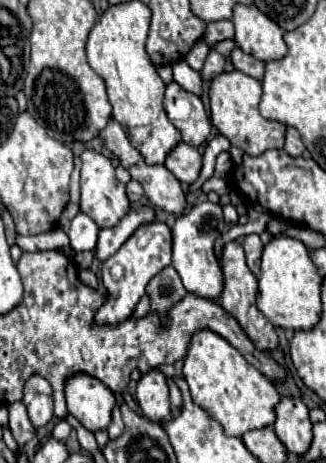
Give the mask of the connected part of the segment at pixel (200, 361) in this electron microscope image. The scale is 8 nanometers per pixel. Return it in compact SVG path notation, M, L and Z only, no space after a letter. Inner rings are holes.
M200 329L192 335L182 367L188 381L192 401L206 409L224 427L226 435L242 437L246 431L262 429L274 423L274 405L280 395L272 381L252 367L224 337L210 329Z

